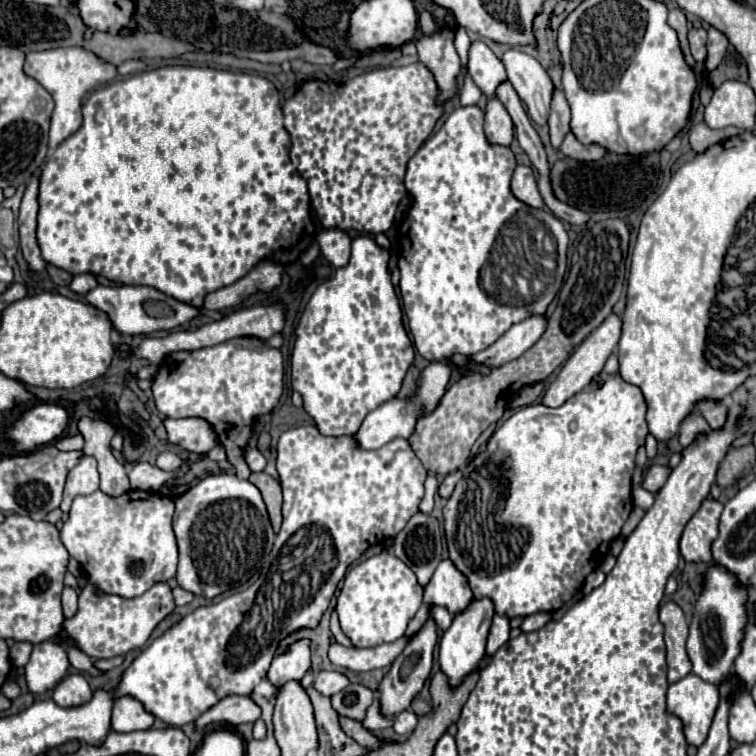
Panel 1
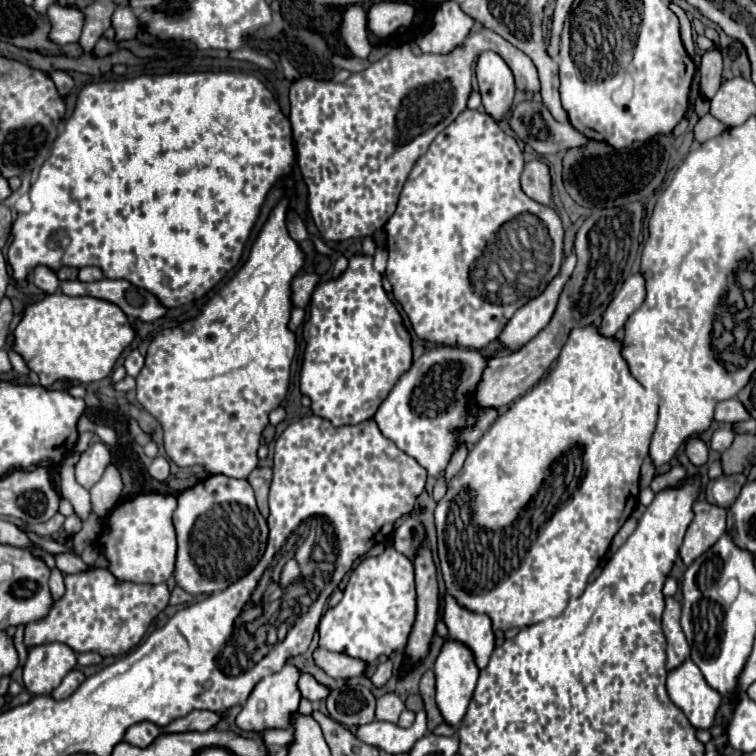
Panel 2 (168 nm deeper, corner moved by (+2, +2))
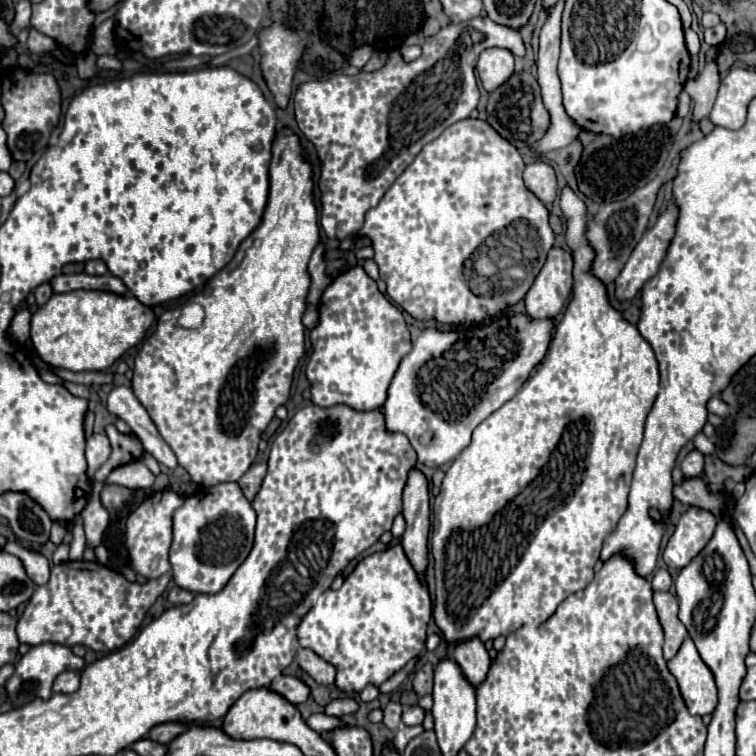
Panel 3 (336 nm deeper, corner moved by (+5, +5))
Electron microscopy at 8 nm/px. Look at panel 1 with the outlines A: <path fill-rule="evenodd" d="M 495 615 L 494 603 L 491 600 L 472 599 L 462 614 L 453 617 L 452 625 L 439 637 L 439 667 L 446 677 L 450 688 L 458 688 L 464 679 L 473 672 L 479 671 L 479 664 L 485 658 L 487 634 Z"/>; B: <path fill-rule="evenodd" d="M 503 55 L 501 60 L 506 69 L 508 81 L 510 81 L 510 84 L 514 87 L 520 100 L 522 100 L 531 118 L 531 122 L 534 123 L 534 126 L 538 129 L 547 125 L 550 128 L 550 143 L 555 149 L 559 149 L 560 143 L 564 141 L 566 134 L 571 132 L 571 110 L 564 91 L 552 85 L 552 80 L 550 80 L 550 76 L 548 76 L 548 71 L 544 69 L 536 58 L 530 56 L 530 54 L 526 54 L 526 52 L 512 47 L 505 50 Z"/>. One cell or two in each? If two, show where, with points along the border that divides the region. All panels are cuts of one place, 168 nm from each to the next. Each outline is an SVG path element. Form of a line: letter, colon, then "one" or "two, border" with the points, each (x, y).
A: one
B: two, border (554, 86), (551, 92), (547, 124)

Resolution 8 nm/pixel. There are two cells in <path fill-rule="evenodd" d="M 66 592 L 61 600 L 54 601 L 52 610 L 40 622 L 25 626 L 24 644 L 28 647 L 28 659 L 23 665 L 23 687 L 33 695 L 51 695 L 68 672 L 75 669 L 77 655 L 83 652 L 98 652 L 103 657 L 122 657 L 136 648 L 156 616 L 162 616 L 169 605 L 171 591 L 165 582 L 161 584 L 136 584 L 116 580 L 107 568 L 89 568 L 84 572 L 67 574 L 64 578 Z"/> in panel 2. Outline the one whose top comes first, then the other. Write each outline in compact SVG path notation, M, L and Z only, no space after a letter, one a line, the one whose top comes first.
M89 568L84 572L67 574L64 578L66 592L61 600L54 601L52 610L40 622L25 626L24 644L28 647L36 647L39 644L60 642L70 647L76 655L83 652L98 652L103 657L112 655L122 657L136 648L143 639L146 631L156 616L162 616L163 611L169 605L171 591L165 582L161 584L136 584L135 582L120 582L116 580L107 568Z
M50 642L30 647L28 659L23 665L23 687L33 695L51 695L52 689L56 688L68 672L75 669L77 665L76 653L66 644Z

